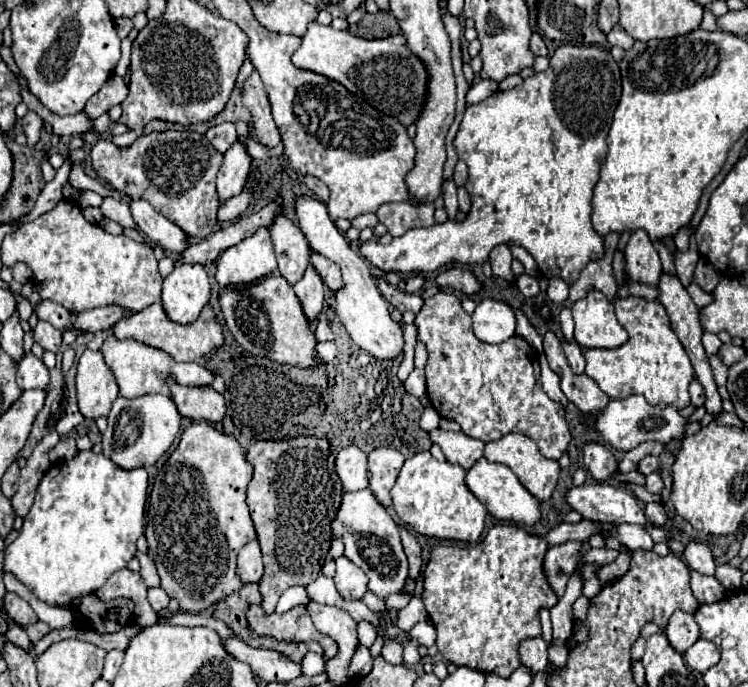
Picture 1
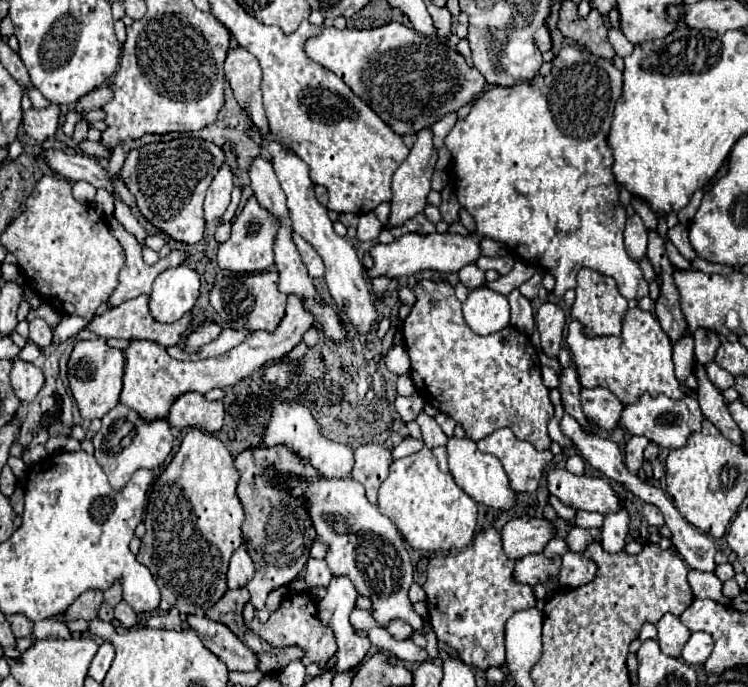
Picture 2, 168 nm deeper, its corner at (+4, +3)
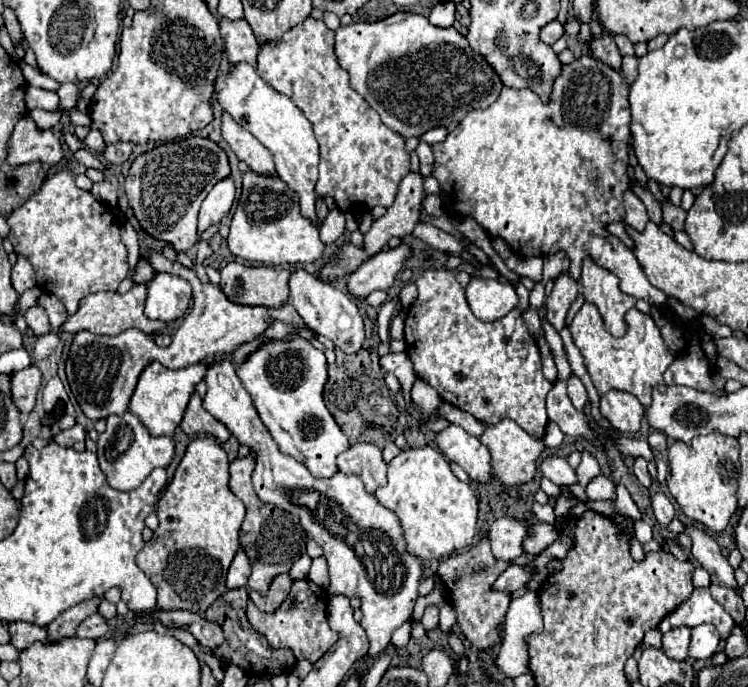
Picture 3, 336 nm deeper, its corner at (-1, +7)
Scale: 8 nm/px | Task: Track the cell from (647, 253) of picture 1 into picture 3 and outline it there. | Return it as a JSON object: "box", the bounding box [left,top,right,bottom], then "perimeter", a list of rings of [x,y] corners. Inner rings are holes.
{"box":[624,190,648,230],"perimeter":[[[632,190],[624,192],[624,210],[626,210],[624,222],[636,230],[644,230],[644,226],[648,222],[648,214],[646,214],[642,200]]]}

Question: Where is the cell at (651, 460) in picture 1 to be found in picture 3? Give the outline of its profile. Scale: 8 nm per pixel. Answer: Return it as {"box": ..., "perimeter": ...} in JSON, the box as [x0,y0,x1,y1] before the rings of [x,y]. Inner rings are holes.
{"box":[648,432,666,452],"perimeter":[[[652,432],[652,434],[648,436],[648,444],[650,444],[652,450],[664,452],[664,450],[666,450],[666,434],[662,434],[662,432]]]}

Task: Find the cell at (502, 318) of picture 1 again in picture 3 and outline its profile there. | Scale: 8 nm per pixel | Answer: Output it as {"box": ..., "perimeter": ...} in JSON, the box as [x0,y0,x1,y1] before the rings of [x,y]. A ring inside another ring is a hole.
{"box":[466,276,518,322],"perimeter":[[[474,276],[466,286],[466,298],[472,312],[484,322],[506,316],[518,304],[518,294],[512,284],[502,284],[480,276]]]}

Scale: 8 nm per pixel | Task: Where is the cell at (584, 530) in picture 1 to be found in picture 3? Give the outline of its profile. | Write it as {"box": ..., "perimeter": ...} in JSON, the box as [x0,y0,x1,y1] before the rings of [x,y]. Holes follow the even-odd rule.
{"box":[486,518,528,562],"perimeter":[[[498,518],[486,534],[494,558],[510,562],[522,556],[524,554],[522,540],[526,536],[526,530],[528,530],[526,522],[514,518]]]}

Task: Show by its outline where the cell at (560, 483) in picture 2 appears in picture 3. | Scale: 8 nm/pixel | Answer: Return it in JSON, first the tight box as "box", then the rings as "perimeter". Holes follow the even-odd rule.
{"box":[540,456,576,486],"perimeter":[[[548,456],[548,458],[544,458],[542,464],[540,464],[540,472],[548,480],[552,480],[554,484],[558,484],[558,486],[562,486],[562,484],[572,486],[576,482],[574,468],[564,458],[560,458],[560,456]]]}

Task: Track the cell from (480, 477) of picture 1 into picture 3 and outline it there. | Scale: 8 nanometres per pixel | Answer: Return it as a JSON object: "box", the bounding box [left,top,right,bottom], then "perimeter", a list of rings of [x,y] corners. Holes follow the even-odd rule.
{"box":[434,424,492,482],"perimeter":[[[450,424],[448,428],[440,430],[434,438],[438,450],[450,460],[460,464],[472,478],[472,482],[490,482],[492,470],[490,470],[490,452],[480,444],[478,438],[470,436],[460,426]]]}

